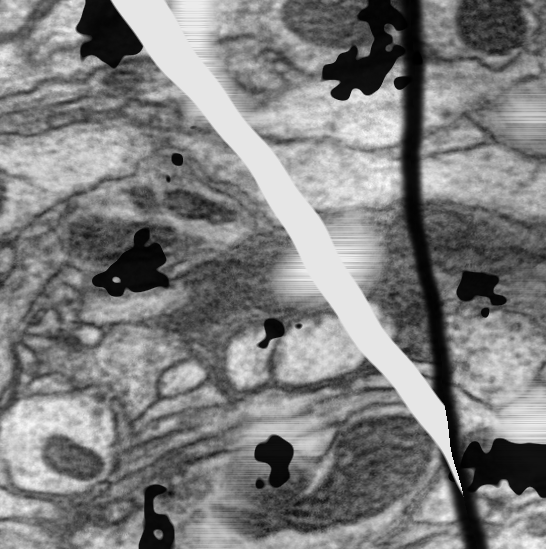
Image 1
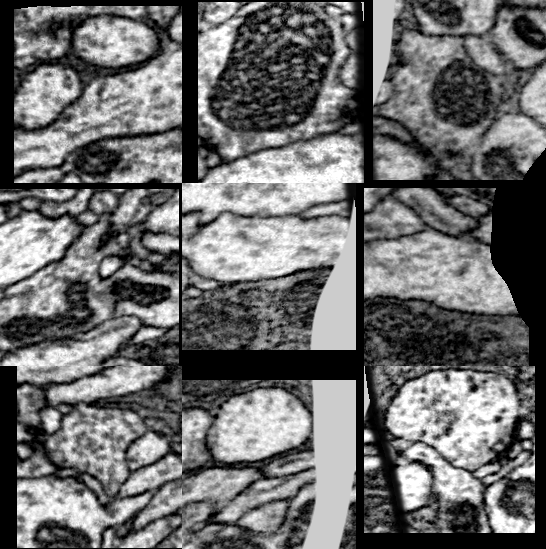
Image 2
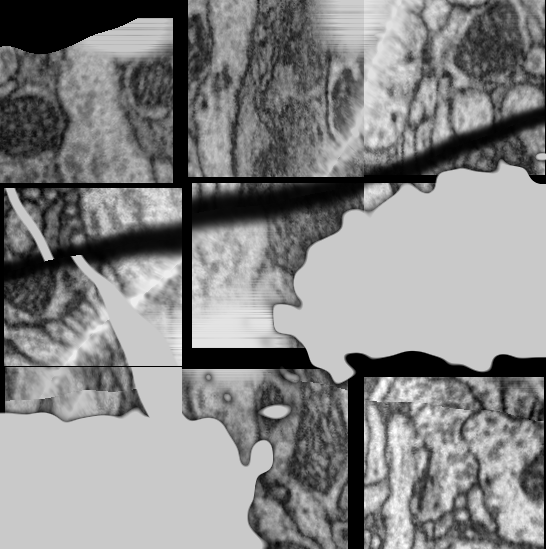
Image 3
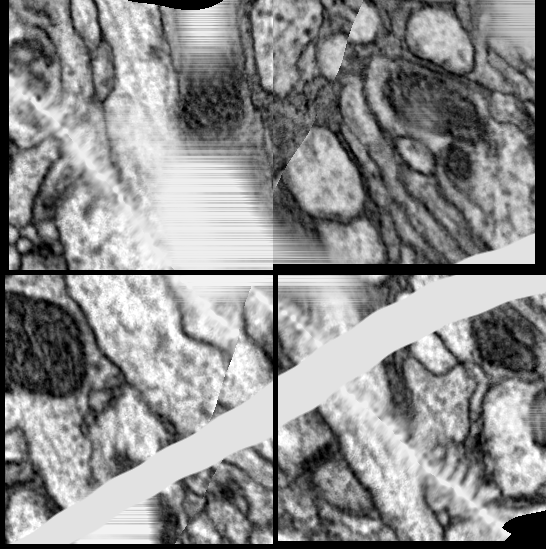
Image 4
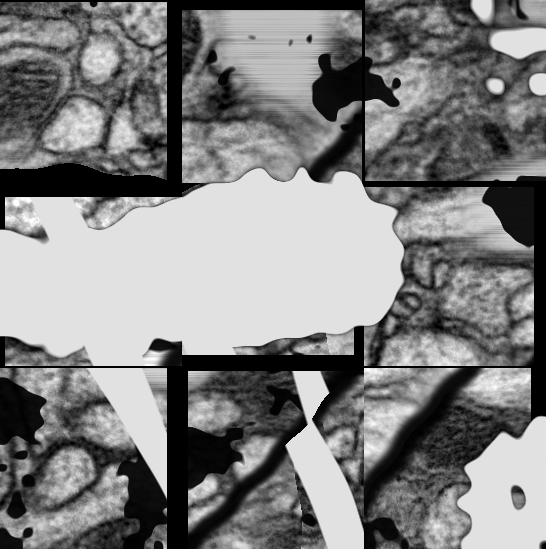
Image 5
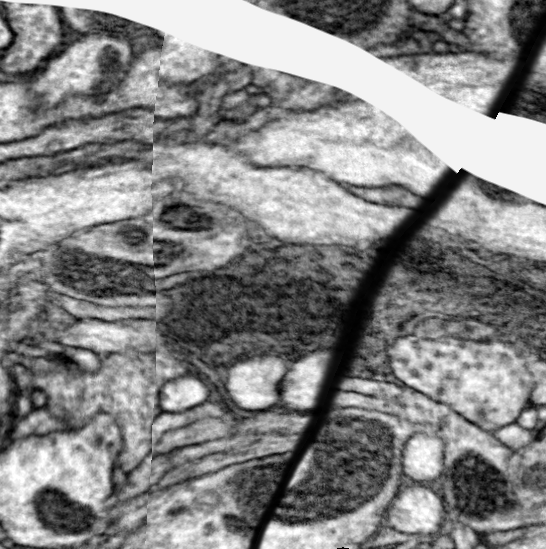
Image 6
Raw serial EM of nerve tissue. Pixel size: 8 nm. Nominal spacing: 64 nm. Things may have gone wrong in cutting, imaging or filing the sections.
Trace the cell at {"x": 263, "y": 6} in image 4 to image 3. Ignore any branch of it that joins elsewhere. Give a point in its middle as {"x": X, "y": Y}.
{"x": 389, "y": 62}

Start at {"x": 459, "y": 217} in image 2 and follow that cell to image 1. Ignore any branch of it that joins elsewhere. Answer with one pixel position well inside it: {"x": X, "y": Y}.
{"x": 492, "y": 122}

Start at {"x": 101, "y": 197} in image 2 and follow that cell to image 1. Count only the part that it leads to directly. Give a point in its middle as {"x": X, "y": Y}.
{"x": 169, "y": 120}

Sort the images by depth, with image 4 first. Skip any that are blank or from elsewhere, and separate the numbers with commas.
4, 5, 2, 1, 6, 3

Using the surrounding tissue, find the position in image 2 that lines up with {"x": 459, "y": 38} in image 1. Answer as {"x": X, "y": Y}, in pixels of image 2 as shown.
{"x": 431, "y": 114}

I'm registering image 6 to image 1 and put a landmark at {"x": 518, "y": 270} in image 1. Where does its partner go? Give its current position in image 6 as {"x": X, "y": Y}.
{"x": 497, "y": 295}

